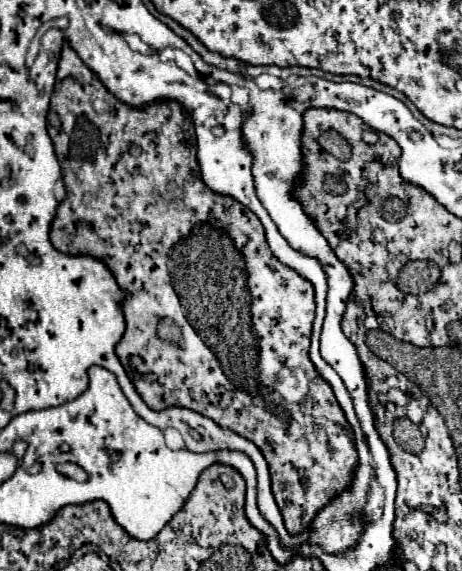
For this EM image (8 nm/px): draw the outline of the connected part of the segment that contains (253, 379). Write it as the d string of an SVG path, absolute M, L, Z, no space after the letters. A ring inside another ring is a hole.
M68 40L62 46L62 56L58 62L58 76L56 76L56 86L54 94L50 100L50 112L48 112L48 134L52 138L56 158L62 168L62 180L66 186L66 198L60 202L56 218L52 220L50 228L50 240L56 250L66 252L66 254L90 254L100 258L114 274L118 286L126 292L124 300L124 318L126 318L126 332L122 340L116 346L116 354L120 362L124 364L128 376L132 378L132 384L136 386L138 394L142 400L152 408L152 410L166 410L168 406L184 406L188 410L196 410L198 414L204 414L212 418L218 426L226 426L232 432L248 438L254 442L260 452L264 454L268 466L270 466L270 476L272 476L272 494L276 498L276 504L284 516L284 524L288 534L300 534L310 530L310 524L314 516L328 506L334 496L342 494L344 490L350 488L354 470L358 466L358 454L356 454L356 444L352 438L352 428L348 426L348 420L344 418L344 410L336 406L336 396L332 394L332 388L320 374L316 374L316 368L312 360L308 358L310 350L310 334L312 334L312 320L314 320L314 290L312 284L306 278L300 278L296 270L290 266L284 266L270 250L266 238L264 238L264 228L260 226L260 220L252 210L246 206L240 206L234 198L228 198L224 194L212 194L208 186L204 186L204 180L200 176L200 166L196 160L196 148L192 146L194 140L194 128L192 128L192 116L172 100L158 100L142 108L128 106L126 102L120 102L114 94L106 90L106 86L100 82L100 78L82 62L82 58L72 50ZM138 144L142 146L142 154L138 158L128 154L128 146ZM280 368L300 368L306 372L310 384L308 384L308 394L302 402L290 404L286 402L276 390L276 376Z

